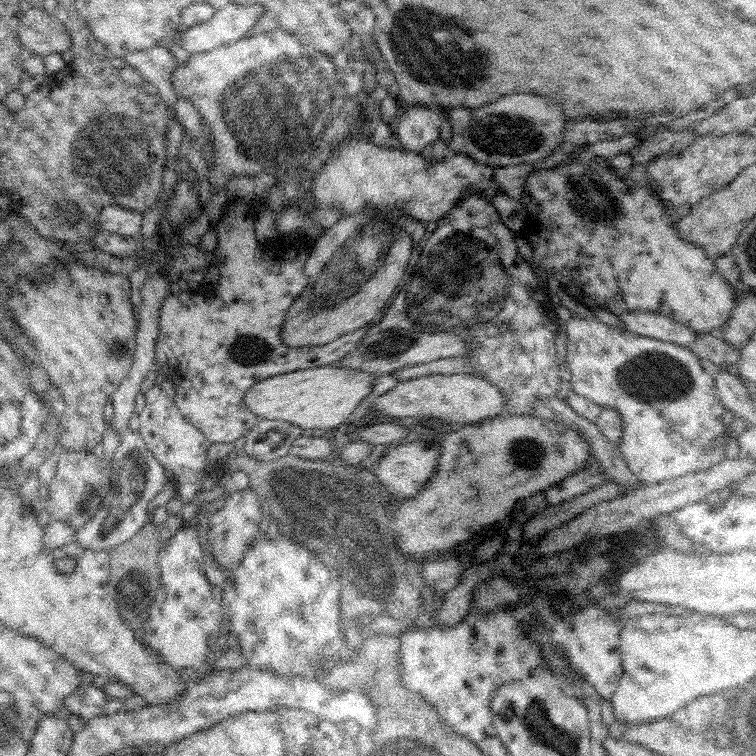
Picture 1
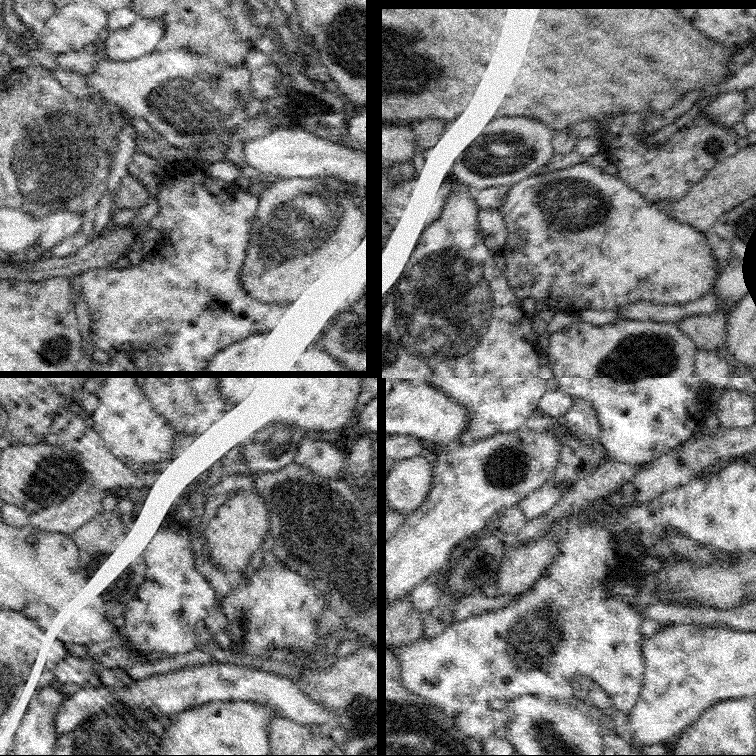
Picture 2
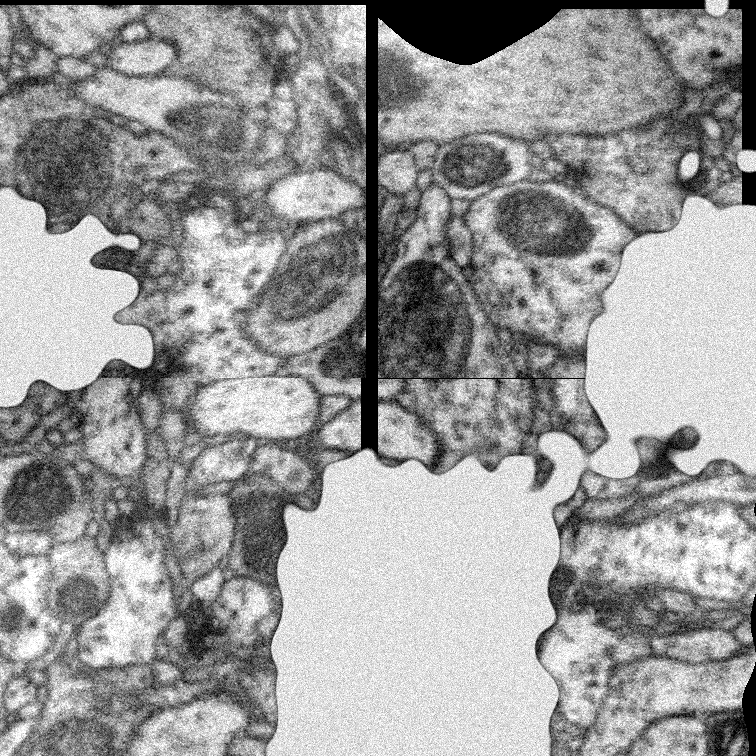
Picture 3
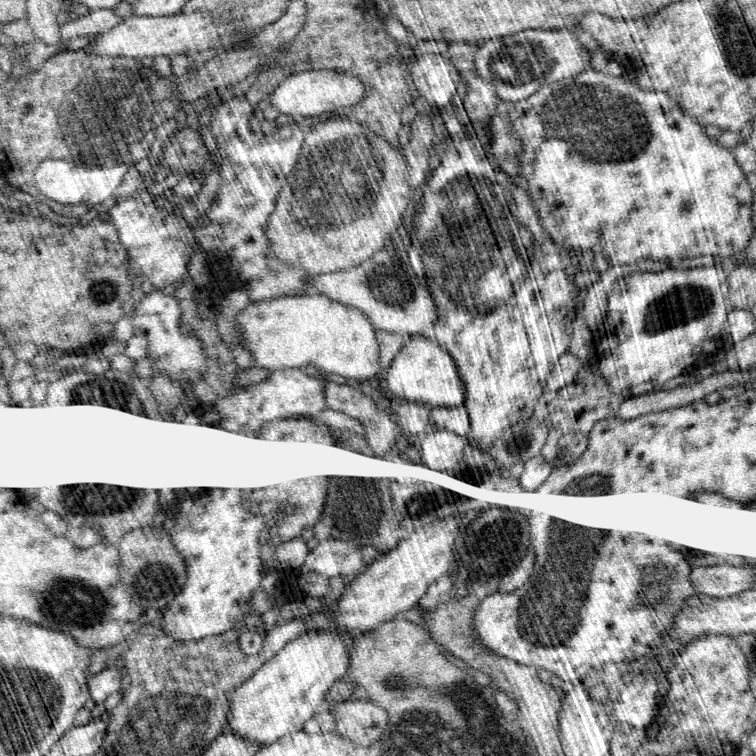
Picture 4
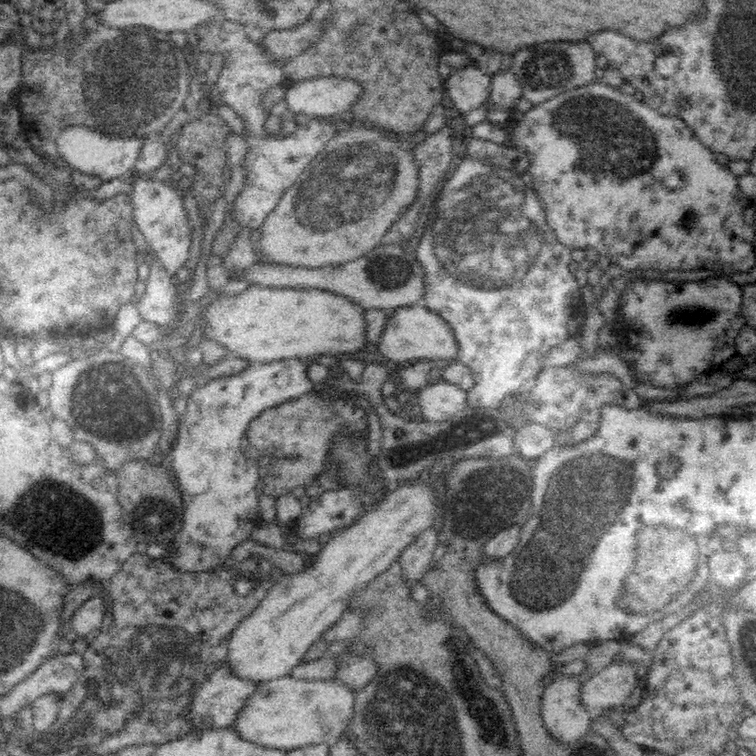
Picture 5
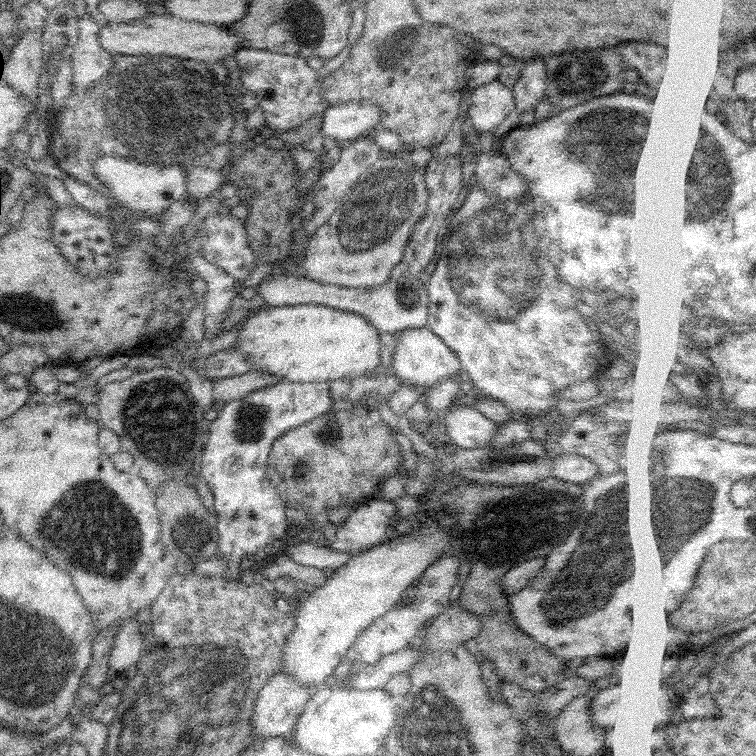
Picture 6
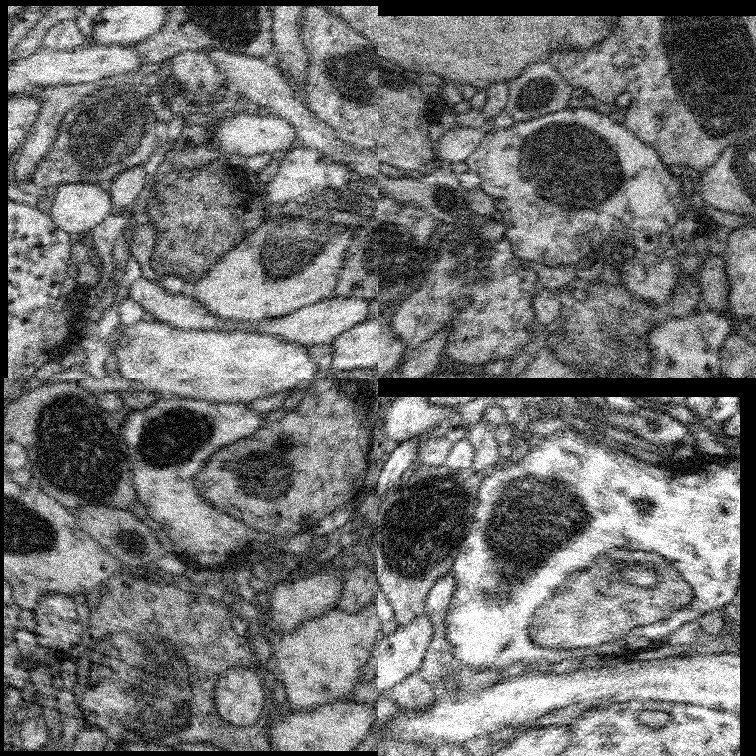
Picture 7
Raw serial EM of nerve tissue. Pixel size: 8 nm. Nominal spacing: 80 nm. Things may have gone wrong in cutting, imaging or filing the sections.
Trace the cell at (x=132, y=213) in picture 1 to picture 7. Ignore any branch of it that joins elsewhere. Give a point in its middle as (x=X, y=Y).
(x=78, y=208)

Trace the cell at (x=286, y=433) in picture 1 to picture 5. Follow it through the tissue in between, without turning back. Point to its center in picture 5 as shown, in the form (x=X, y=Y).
(x=218, y=483)

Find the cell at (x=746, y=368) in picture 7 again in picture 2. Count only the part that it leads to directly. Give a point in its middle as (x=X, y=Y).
(x=709, y=331)

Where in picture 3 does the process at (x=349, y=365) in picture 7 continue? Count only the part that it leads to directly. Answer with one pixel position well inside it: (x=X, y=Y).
(x=388, y=430)

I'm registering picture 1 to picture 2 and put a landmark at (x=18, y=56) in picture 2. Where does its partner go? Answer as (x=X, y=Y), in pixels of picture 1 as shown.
(x=71, y=54)

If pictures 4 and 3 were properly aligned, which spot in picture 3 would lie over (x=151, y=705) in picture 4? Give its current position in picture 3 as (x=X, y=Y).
(x=61, y=724)

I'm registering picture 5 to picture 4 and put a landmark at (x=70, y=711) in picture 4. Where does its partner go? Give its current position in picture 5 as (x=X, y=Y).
(x=55, y=638)

